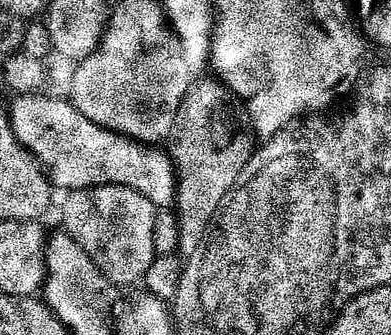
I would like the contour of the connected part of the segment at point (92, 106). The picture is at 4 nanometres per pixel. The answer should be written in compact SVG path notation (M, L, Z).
M124 19L117 21L110 26L112 29L109 33L102 34L97 48L74 66L70 74L70 100L75 109L85 115L85 119L97 123L102 129L112 129L114 133L120 133L132 141L159 143L162 137L172 136L181 117L179 111L184 108L185 103L179 100L179 97L159 97L163 89L151 89L151 81L147 81L147 65L143 65L143 57L139 55L139 29L131 27Z

